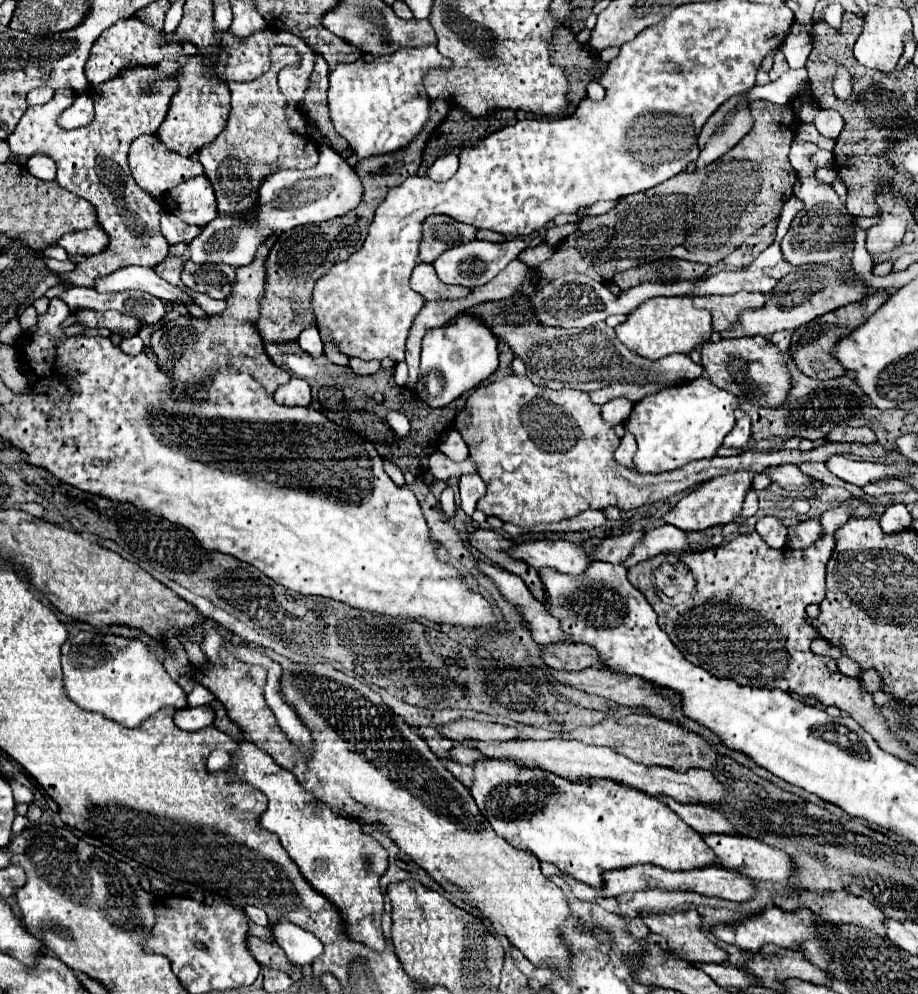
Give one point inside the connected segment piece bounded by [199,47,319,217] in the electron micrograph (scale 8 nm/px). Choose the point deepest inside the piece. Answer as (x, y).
(256, 141)

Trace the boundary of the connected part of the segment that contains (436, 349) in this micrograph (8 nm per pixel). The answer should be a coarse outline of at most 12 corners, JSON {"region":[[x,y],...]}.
{"region":[[463,315],[423,337],[417,395],[445,407],[497,369],[497,339]]}

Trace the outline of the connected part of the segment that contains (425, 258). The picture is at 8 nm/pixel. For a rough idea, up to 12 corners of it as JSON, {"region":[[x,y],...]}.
{"region":[[445,215],[427,217],[419,259],[475,241],[475,227]]}

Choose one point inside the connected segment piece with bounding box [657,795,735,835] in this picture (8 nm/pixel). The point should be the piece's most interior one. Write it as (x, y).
(702, 819)

